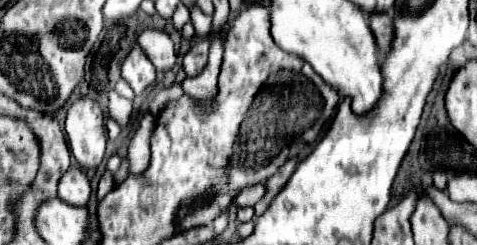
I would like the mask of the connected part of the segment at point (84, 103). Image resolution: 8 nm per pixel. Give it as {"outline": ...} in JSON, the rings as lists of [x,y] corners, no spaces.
{"outline":[[[82,96],[68,108],[66,136],[70,152],[82,168],[96,168],[102,162],[106,150],[106,130],[102,108],[96,100]]]}

